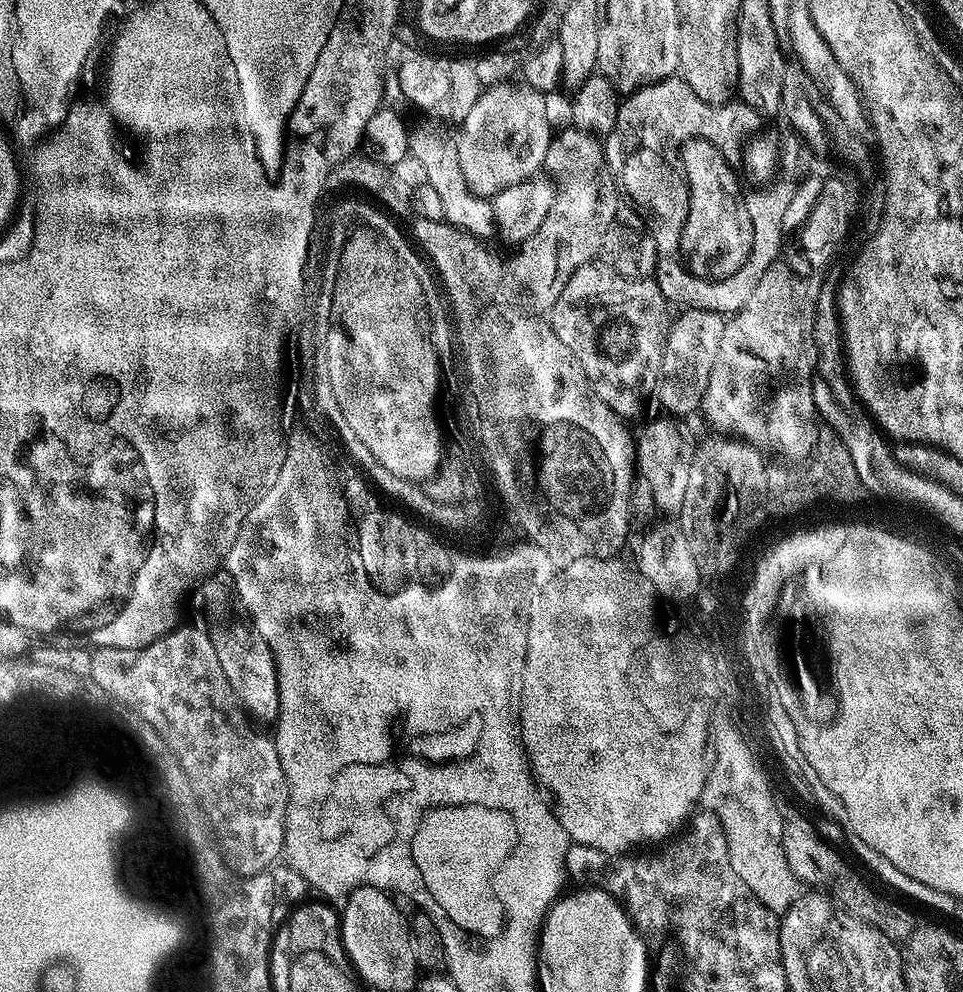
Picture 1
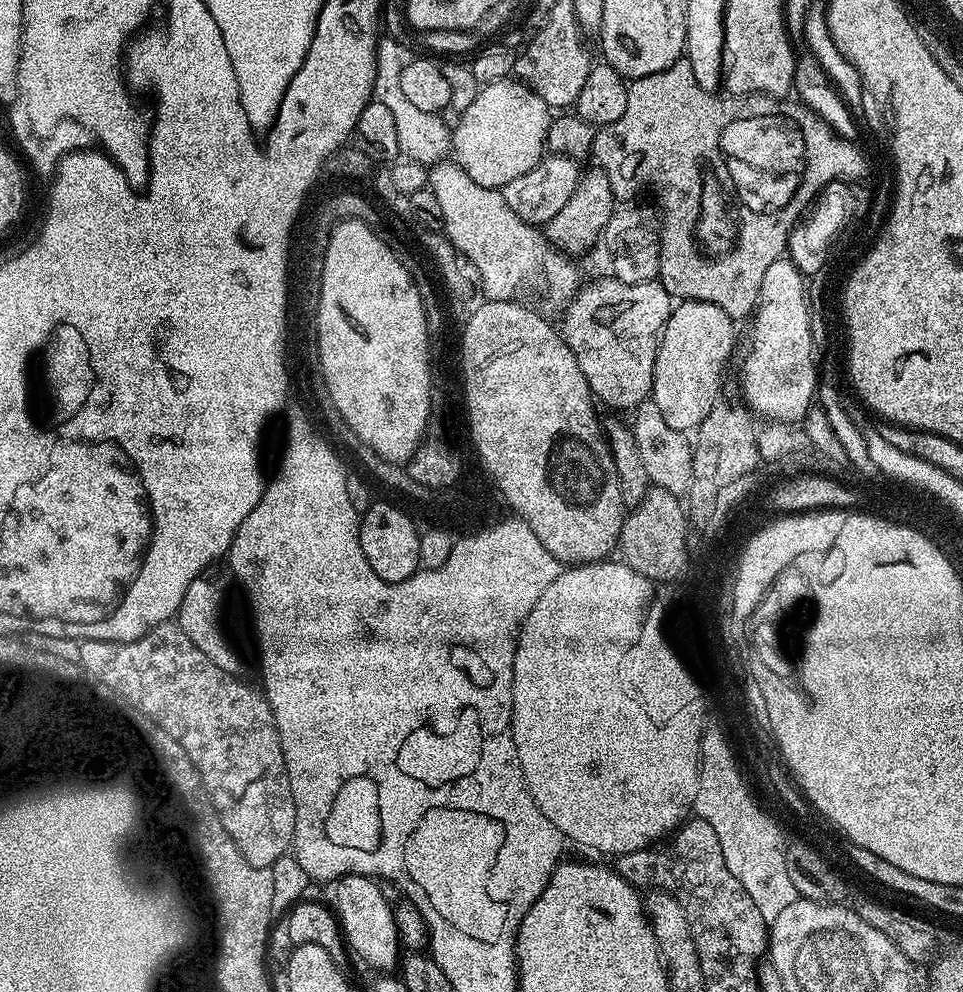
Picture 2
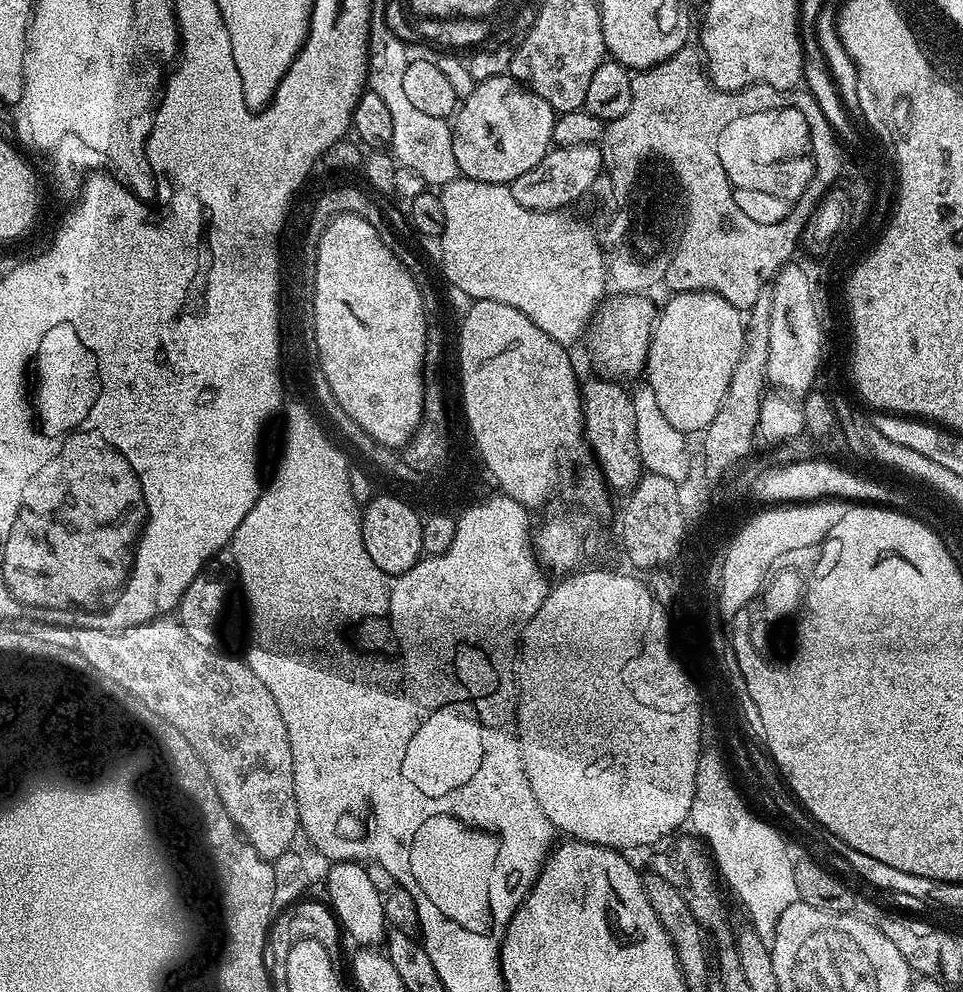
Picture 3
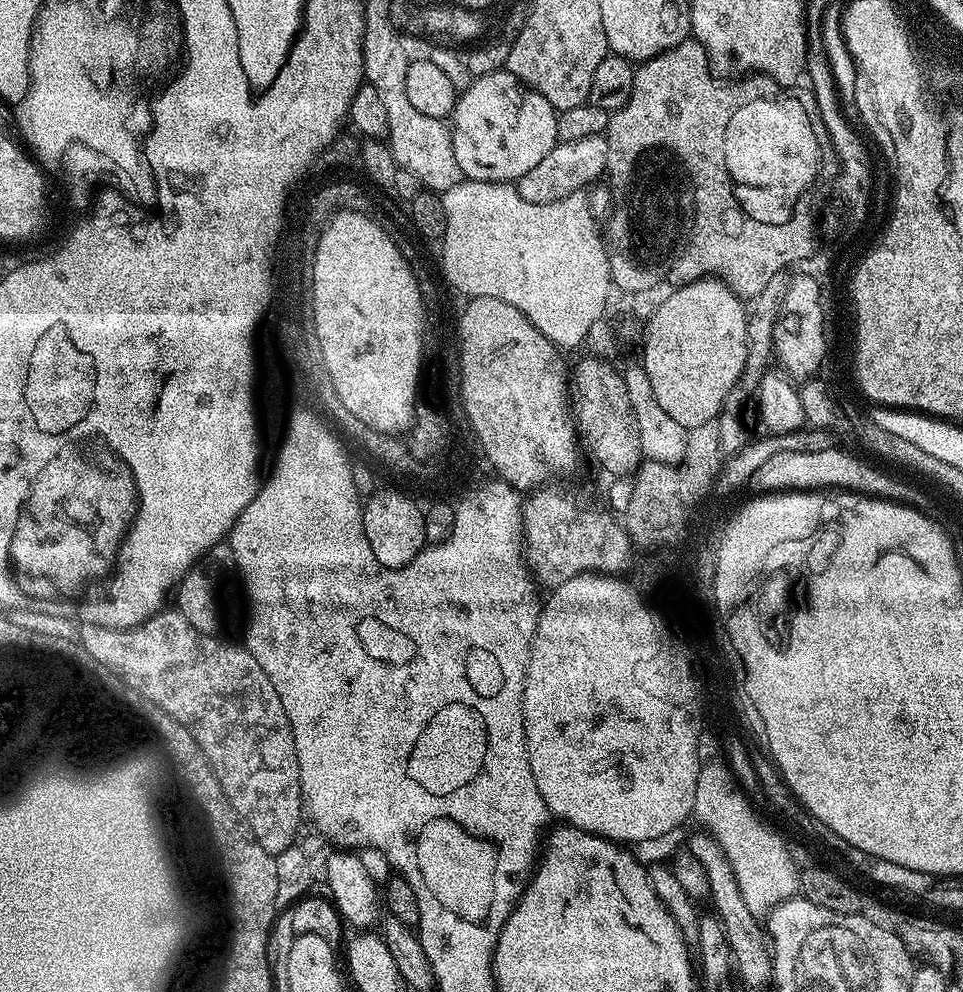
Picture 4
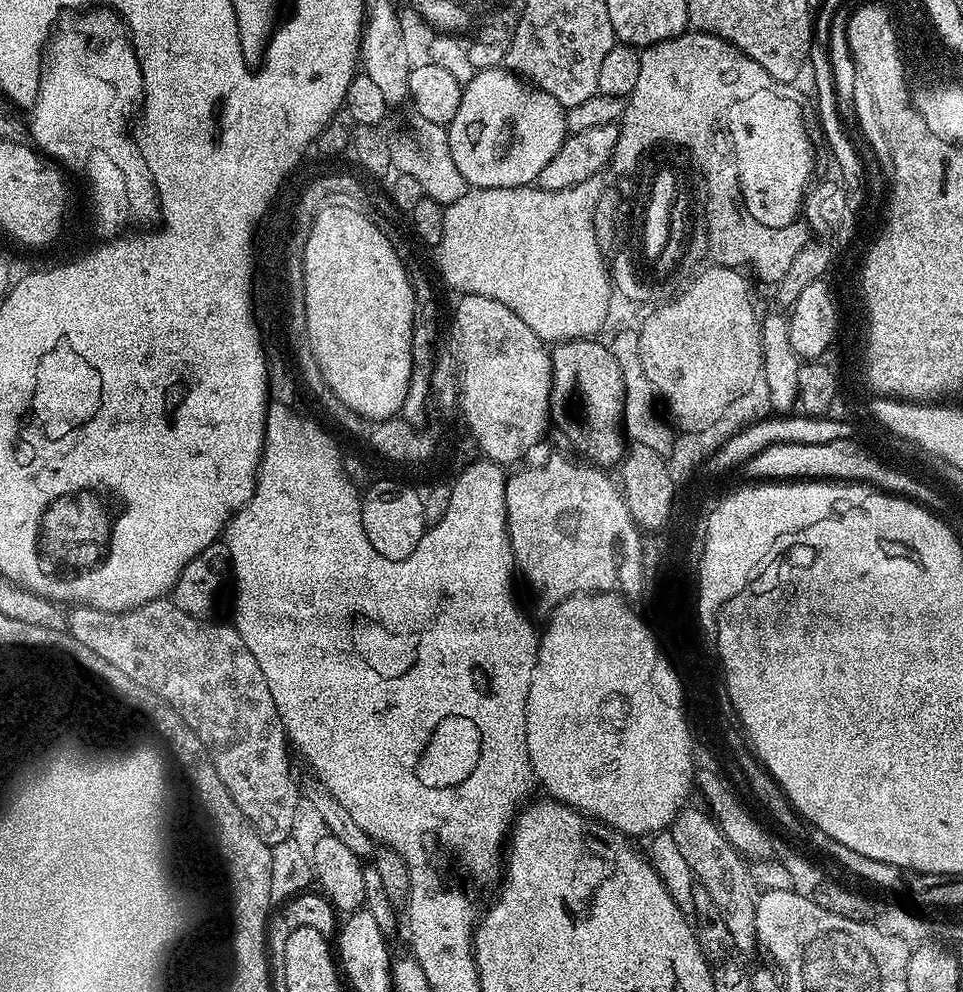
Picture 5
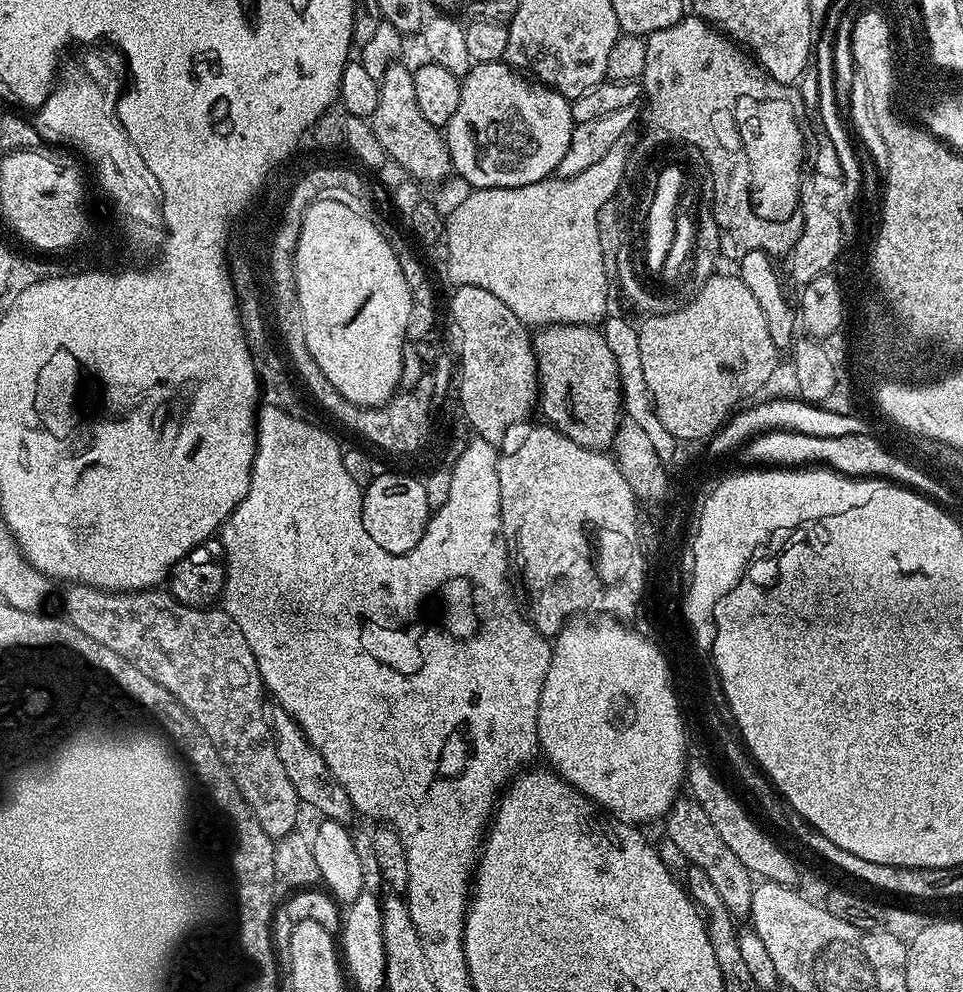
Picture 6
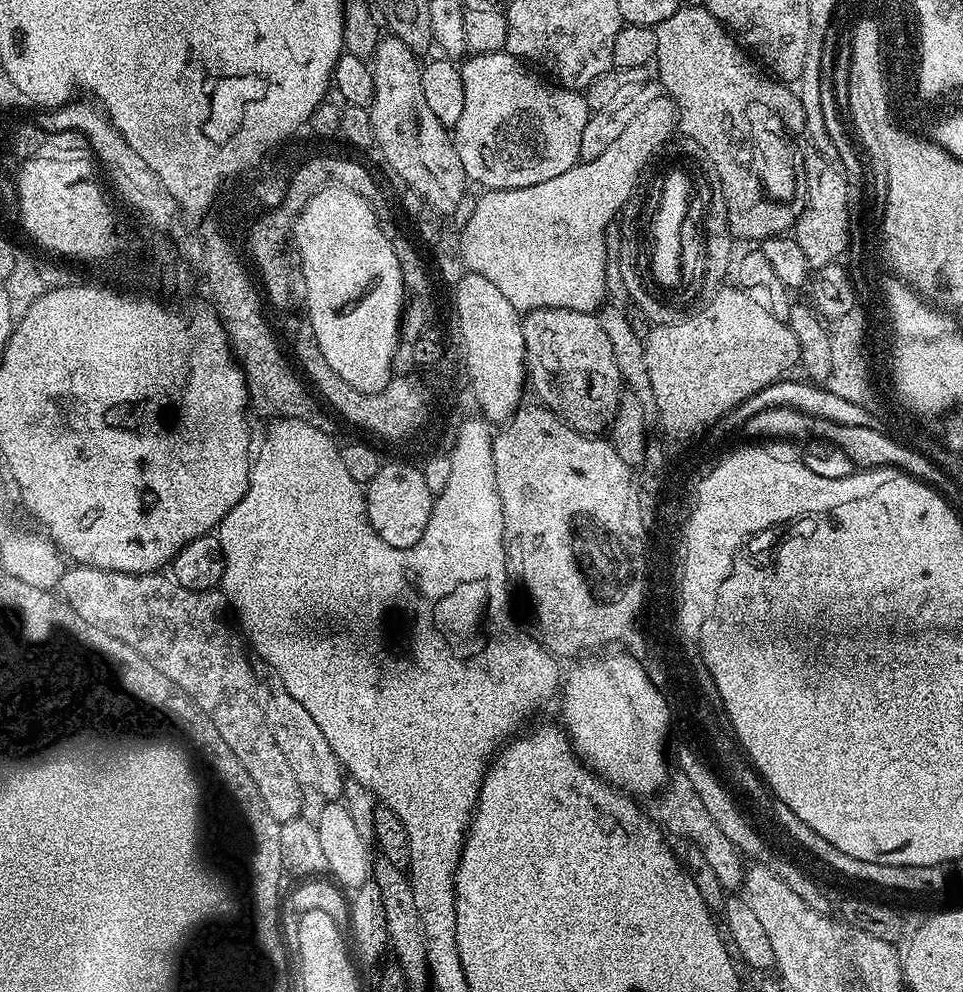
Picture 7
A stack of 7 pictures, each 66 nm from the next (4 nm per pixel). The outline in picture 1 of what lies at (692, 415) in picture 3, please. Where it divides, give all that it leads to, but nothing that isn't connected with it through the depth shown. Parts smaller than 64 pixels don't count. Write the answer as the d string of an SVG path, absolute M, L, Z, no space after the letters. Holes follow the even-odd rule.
M690 308L679 313L681 316L671 321L670 327L668 329L668 337L666 338L666 350L662 354L662 370L660 371L660 377L658 378L658 382L656 383L656 391L654 393L655 399L660 399L660 404L665 408L668 413L673 417L676 416L688 416L692 411L699 409L704 402L704 395L706 394L706 390L708 389L708 383L710 382L710 374L714 370L714 362L718 358L718 350L722 346L722 334L724 333L724 326L726 323L725 317L718 312L707 312L706 310L698 310L697 308Z

